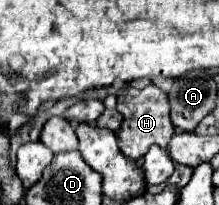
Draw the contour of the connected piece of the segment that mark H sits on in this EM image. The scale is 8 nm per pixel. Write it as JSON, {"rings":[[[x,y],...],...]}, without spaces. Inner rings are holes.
{"rings":[[[150,84],[150,86],[142,88],[142,90],[128,88],[126,94],[124,94],[124,100],[122,100],[122,96],[118,98],[116,110],[122,114],[124,120],[122,120],[122,126],[114,134],[118,136],[118,148],[126,158],[136,162],[154,144],[160,146],[160,148],[166,148],[168,140],[174,134],[174,126],[170,122],[170,106],[168,106],[168,96],[166,96],[164,90],[160,90],[154,84]]]}

